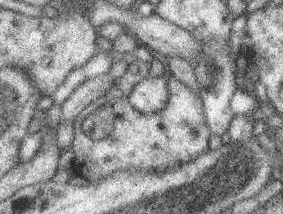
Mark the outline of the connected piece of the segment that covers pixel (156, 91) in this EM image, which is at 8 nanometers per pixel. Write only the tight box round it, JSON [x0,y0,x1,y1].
[129,76,171,113]

